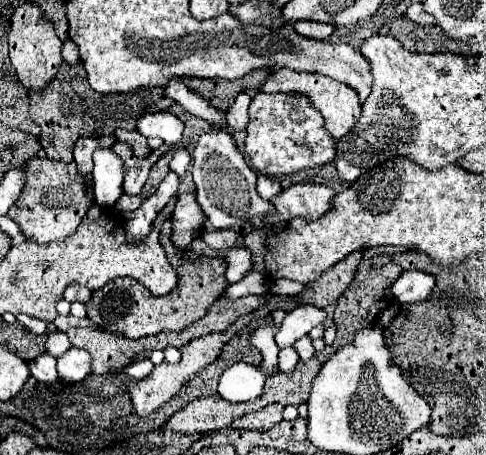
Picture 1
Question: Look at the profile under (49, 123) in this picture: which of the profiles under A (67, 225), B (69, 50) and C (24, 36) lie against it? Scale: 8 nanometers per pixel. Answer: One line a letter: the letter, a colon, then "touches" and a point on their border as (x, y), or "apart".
A: touches (55, 159)
B: touches (71, 63)
C: touches (49, 81)

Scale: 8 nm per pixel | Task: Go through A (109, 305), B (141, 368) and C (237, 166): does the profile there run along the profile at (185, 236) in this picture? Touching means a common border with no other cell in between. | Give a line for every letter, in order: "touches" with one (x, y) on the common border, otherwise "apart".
A: touches (171, 238)
B: apart
C: touches (200, 208)

